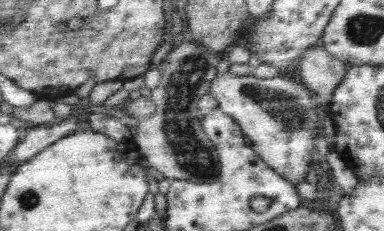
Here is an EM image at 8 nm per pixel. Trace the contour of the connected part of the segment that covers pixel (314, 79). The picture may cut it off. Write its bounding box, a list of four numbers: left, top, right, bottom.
[296,43,348,107]

